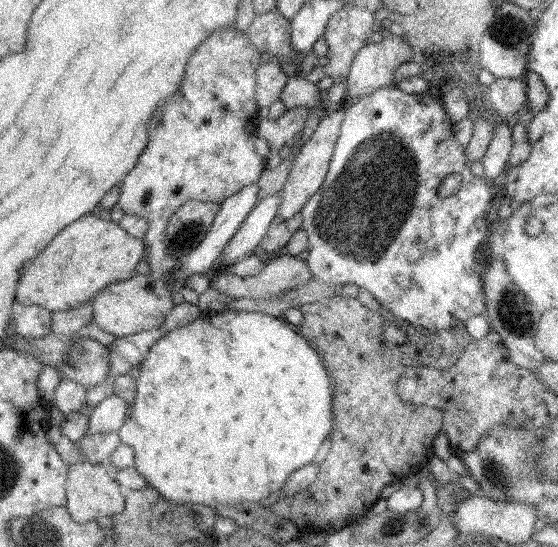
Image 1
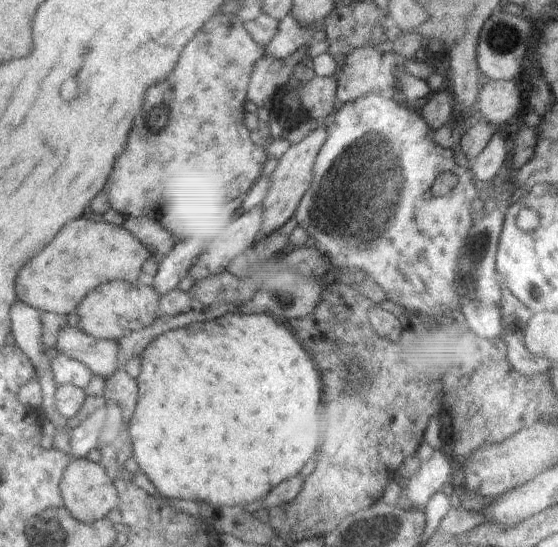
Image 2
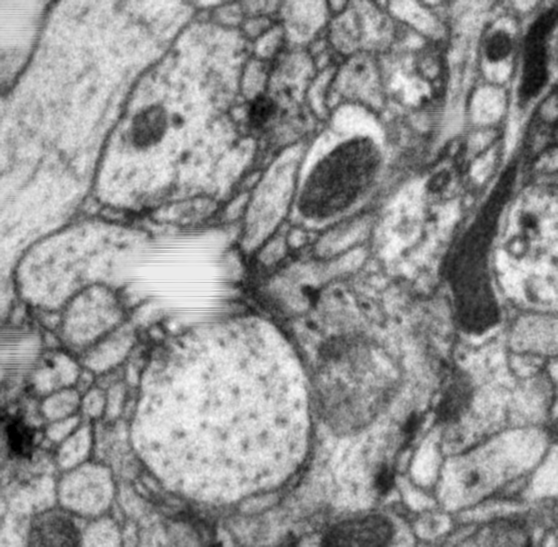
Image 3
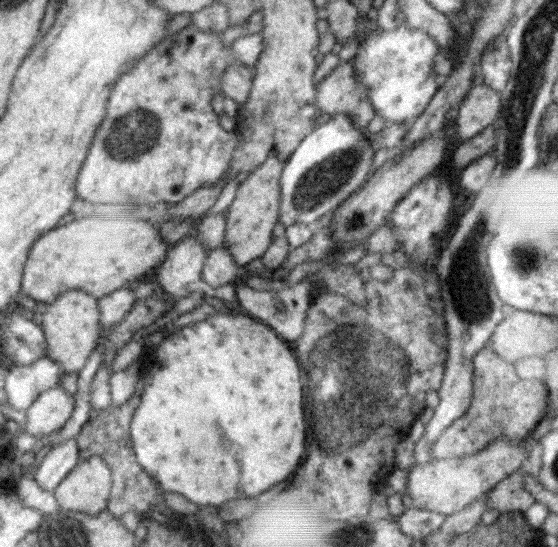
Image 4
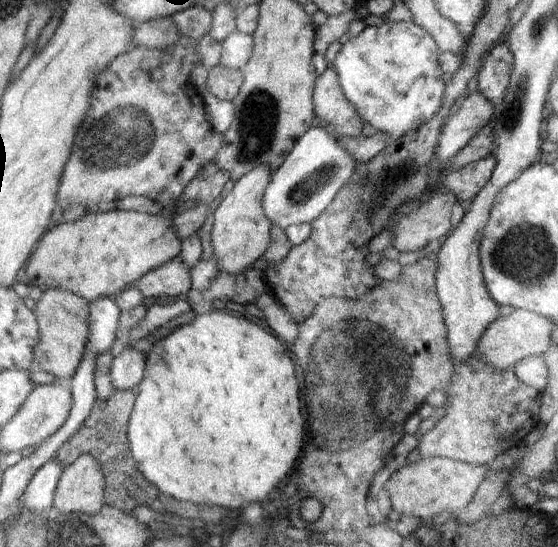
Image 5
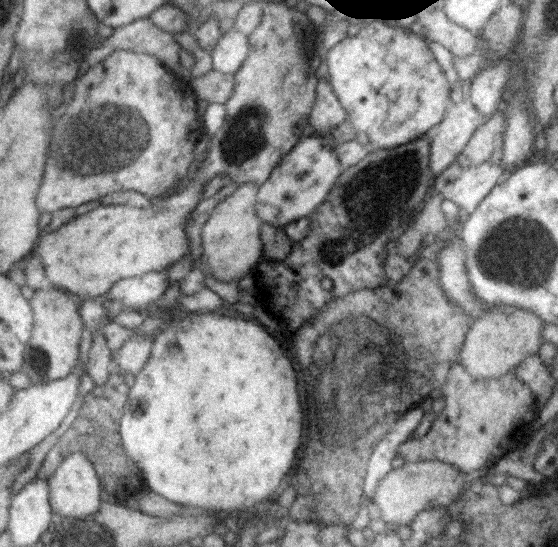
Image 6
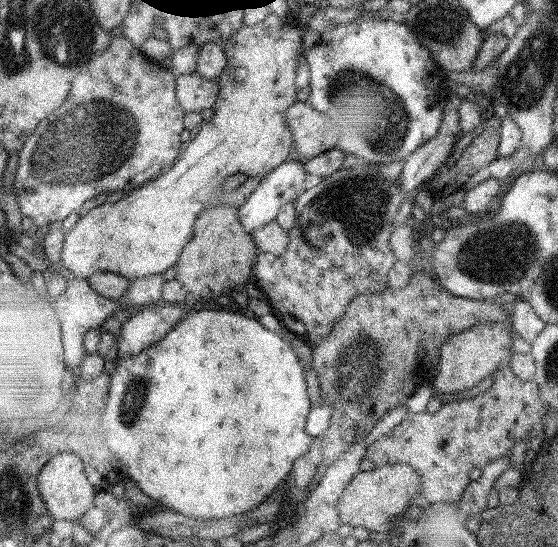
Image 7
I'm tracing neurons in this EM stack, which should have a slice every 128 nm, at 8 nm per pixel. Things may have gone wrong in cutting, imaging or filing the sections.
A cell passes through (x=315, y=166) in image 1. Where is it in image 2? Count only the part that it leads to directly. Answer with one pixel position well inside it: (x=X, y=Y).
(x=290, y=182)

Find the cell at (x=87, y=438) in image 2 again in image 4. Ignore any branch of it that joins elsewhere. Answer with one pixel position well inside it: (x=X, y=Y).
(x=63, y=457)

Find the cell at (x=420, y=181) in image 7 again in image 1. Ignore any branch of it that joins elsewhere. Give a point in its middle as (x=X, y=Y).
(x=508, y=96)

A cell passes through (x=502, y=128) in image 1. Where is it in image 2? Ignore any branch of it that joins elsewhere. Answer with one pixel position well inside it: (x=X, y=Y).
(x=488, y=164)

